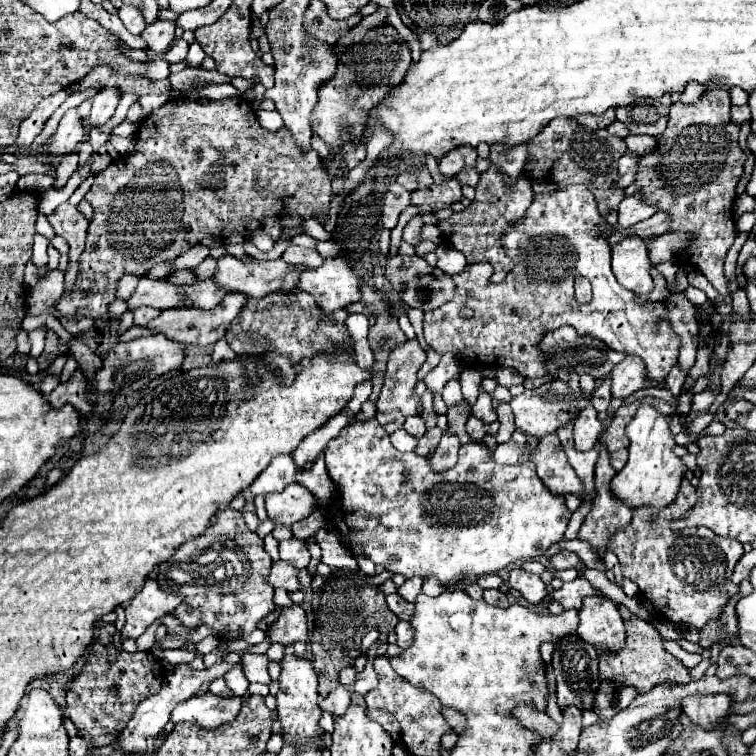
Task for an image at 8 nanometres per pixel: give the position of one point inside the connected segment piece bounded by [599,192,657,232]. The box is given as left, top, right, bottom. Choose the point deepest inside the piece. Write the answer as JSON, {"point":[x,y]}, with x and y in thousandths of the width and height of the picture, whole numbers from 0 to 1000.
{"point":[836,278]}

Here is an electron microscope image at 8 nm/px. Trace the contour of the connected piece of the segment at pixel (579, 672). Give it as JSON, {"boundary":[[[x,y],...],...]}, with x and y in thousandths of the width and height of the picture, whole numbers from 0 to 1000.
{"boundary":[[[753,839],[745,841],[742,847],[731,849],[734,860],[731,860],[731,889],[737,894],[737,931],[739,937],[747,934],[763,934],[769,939],[779,939],[784,937],[784,926],[787,926],[787,913],[792,910],[792,897],[790,897],[790,860],[769,847],[763,839]]]}

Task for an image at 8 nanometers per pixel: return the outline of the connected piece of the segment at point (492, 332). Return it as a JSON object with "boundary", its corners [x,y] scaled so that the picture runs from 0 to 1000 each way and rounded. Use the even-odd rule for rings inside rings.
{"boundary":[[[755,243],[747,251],[734,251],[726,257],[721,254],[708,257],[705,270],[697,275],[694,286],[673,296],[663,312],[663,317],[668,317],[668,325],[673,325],[673,339],[681,344],[681,354],[671,362],[671,368],[663,376],[649,373],[647,349],[620,349],[610,362],[599,365],[599,373],[604,376],[602,394],[581,405],[578,410],[570,410],[567,415],[562,415],[560,442],[565,455],[581,468],[599,466],[604,474],[612,474],[612,479],[620,484],[644,479],[655,484],[681,487],[692,500],[710,500],[721,495],[721,487],[718,487],[721,474],[716,474],[716,466],[710,463],[710,452],[716,450],[721,437],[731,437],[753,429],[766,442],[790,447],[813,466],[821,466],[829,471],[845,471],[853,479],[856,500],[869,508],[877,508],[880,497],[896,481],[901,450],[885,426],[885,410],[880,399],[845,402],[840,397],[840,389],[827,384],[816,373],[813,362],[808,360],[808,328],[798,315],[798,310],[790,304],[790,296],[795,294],[798,288],[790,278],[784,257],[771,243]],[[761,362],[779,368],[784,376],[784,394],[779,402],[766,402],[761,397],[761,384],[758,384]],[[626,397],[631,399],[631,407],[626,410],[626,418],[615,421],[610,410],[623,407],[620,399]]]}

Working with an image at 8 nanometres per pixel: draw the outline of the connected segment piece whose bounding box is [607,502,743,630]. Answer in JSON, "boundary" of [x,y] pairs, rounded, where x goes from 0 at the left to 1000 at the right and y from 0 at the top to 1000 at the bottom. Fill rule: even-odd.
{"boundary":[[[888,664],[869,685],[864,685],[861,672],[840,672],[835,693],[819,701],[803,725],[816,733],[824,762],[845,775],[848,788],[864,807],[893,828],[903,825],[927,833],[938,820],[948,820],[962,794],[978,783],[978,775],[967,770],[967,759],[983,733],[983,722],[930,696],[888,701],[885,688],[890,688],[893,669],[896,664]]]}

